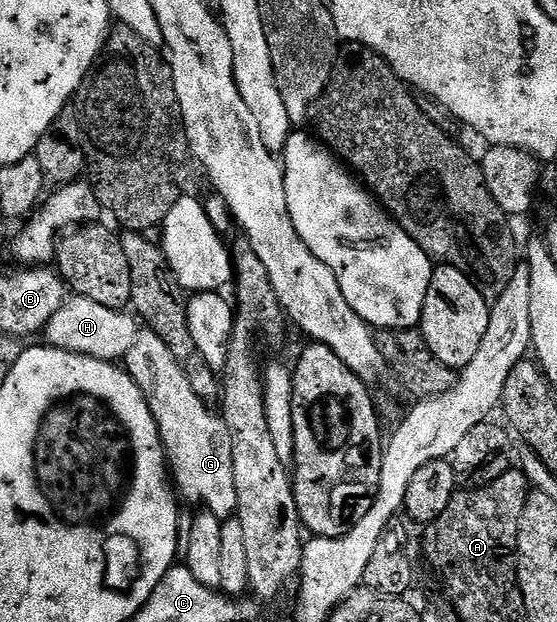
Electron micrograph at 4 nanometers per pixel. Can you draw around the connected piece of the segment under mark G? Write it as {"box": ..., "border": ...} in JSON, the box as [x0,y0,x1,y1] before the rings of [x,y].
{"box":[125,330,238,518],"border":[[[150,330],[139,333],[139,342],[125,357],[125,370],[137,382],[153,418],[173,477],[174,487],[184,501],[203,504],[206,511],[220,518],[238,513],[237,482],[233,474],[233,438],[222,415],[210,412],[208,401],[202,400],[189,386],[176,358],[165,342]]]}

